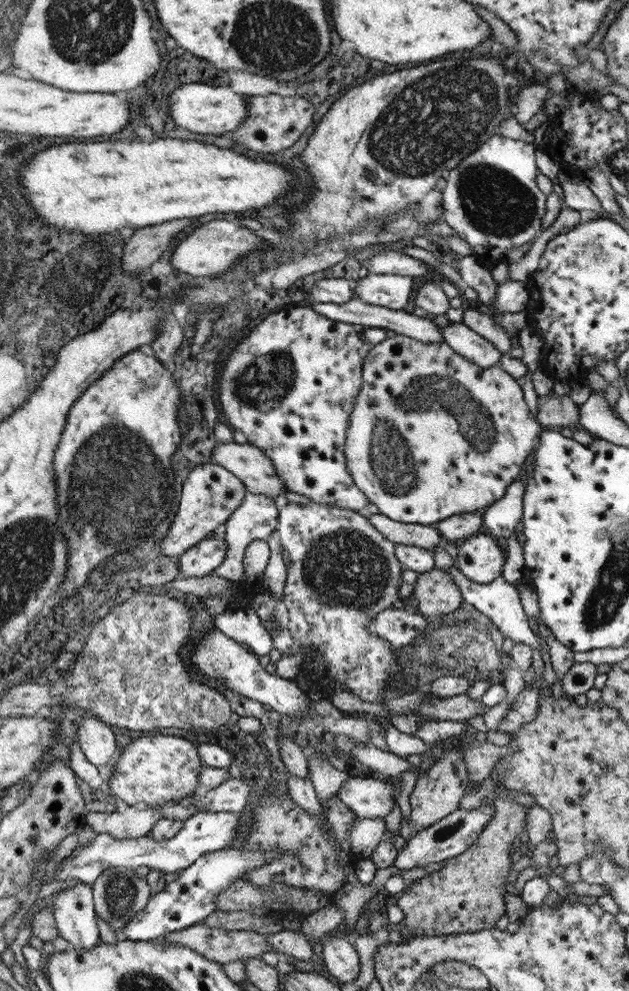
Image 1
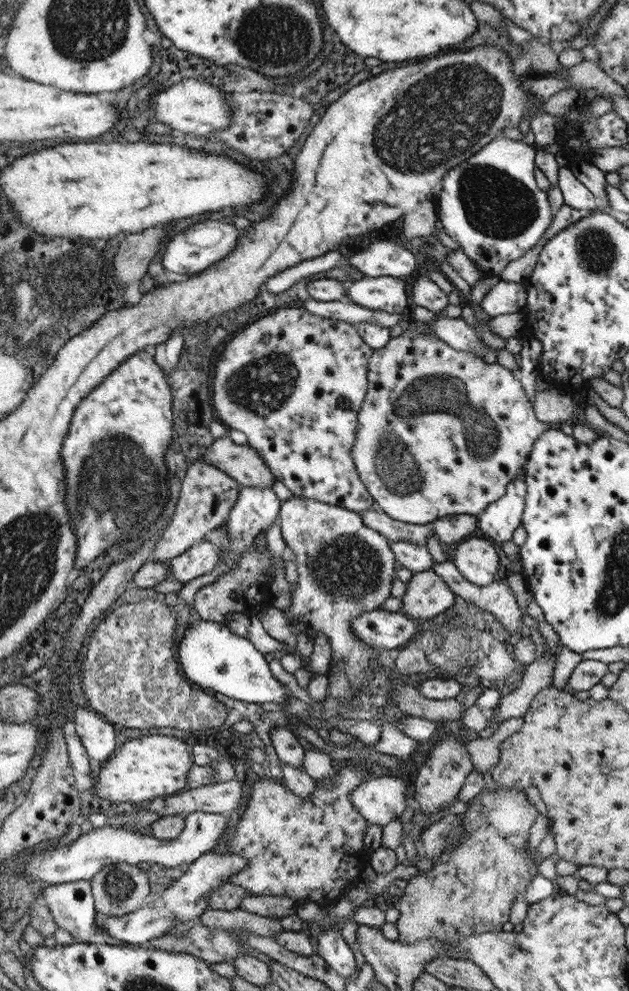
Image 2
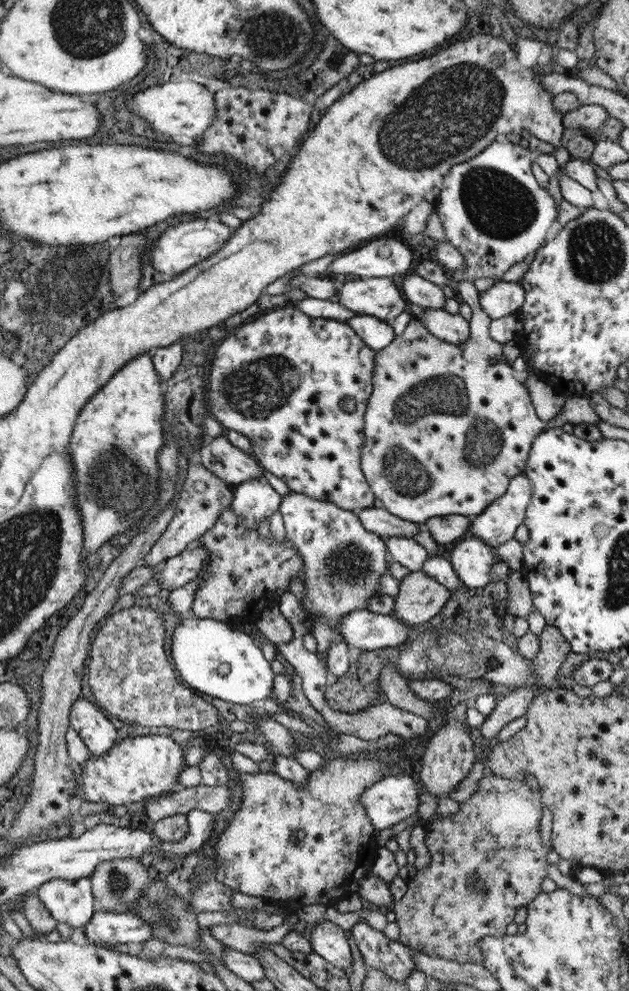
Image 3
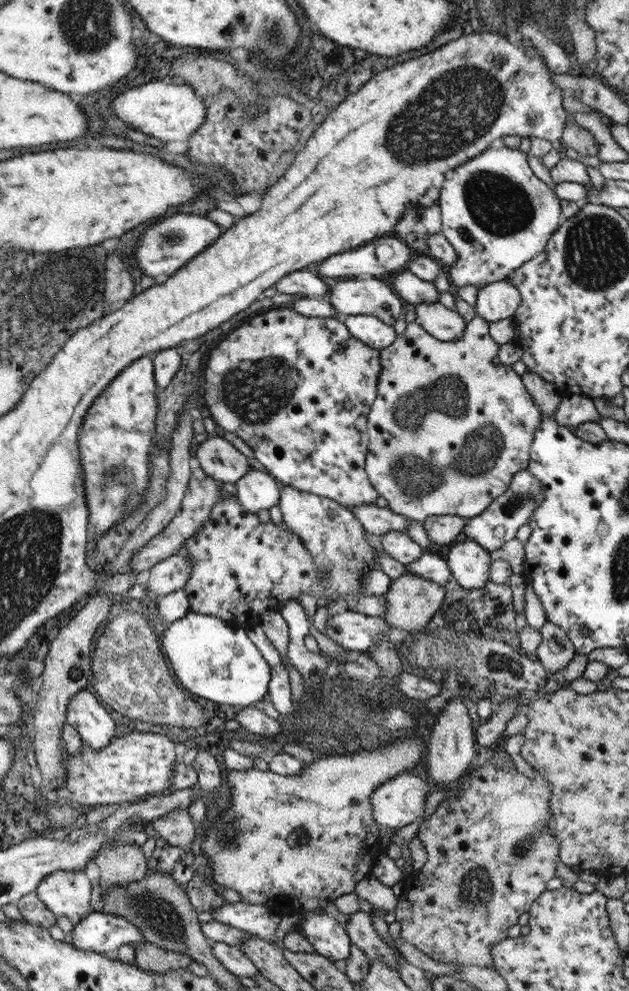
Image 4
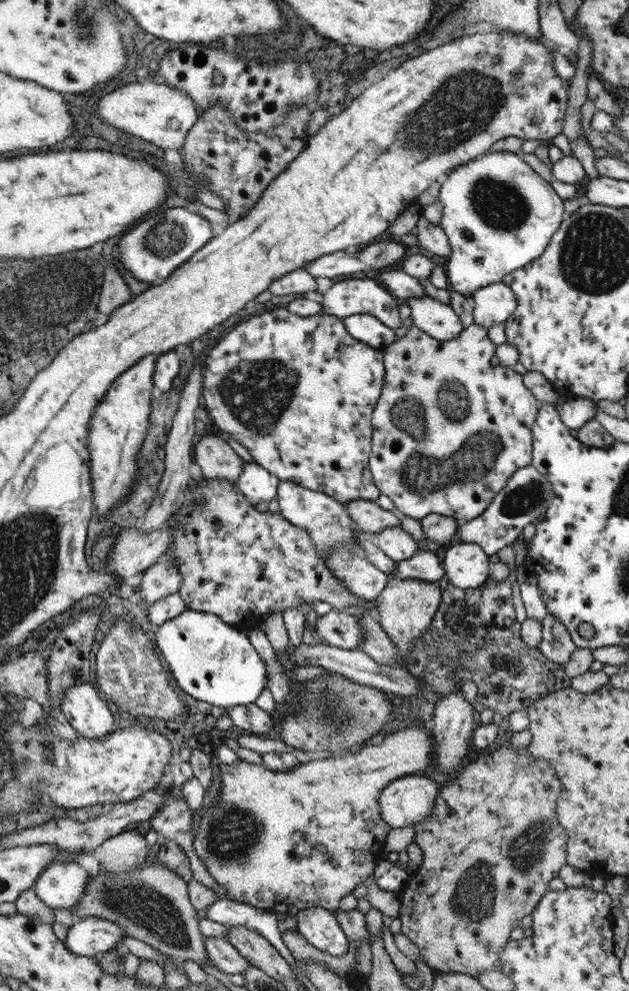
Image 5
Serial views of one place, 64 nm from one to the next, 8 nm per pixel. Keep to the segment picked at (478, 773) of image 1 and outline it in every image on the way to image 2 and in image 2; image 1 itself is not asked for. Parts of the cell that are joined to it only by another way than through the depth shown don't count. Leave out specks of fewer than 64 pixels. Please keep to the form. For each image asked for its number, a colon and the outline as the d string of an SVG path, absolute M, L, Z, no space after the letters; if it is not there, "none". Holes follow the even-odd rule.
2: M509 718L509 720L503 720L497 730L493 732L493 736L489 738L477 738L477 740L471 740L467 742L467 750L471 754L471 762L473 762L473 768L481 772L487 772L491 770L497 760L499 760L499 746L513 734L517 734L523 726L523 718Z

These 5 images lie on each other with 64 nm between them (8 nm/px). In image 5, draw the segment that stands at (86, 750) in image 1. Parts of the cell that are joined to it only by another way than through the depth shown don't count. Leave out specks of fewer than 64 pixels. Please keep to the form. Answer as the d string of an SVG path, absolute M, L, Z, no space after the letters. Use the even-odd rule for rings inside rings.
M89 680L65 690L61 696L61 712L83 738L97 740L111 734L111 712L107 710L105 700L99 698L99 690L93 688Z

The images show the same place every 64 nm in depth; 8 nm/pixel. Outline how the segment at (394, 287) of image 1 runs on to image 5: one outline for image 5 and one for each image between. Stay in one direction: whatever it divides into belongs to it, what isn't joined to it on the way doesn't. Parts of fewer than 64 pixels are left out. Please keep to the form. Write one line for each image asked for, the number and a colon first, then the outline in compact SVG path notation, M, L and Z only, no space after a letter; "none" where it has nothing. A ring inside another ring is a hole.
2: M361 278L347 288L347 300L369 310L383 310L387 314L409 312L411 300L407 298L407 286L401 278Z
3: M391 278L347 282L337 290L337 302L359 316L375 316L381 322L393 322L409 306Z
4: M349 278L345 282L339 284L331 284L329 290L329 300L327 300L343 318L345 316L355 316L355 314L363 314L363 316L377 316L383 324L393 326L397 316L403 314L403 300L393 292L393 288L389 288L385 282L381 282L379 278Z
5: M367 278L335 282L321 294L321 306L327 316L341 320L353 314L371 314L393 332L403 322L397 314L399 300L393 298L381 284Z

